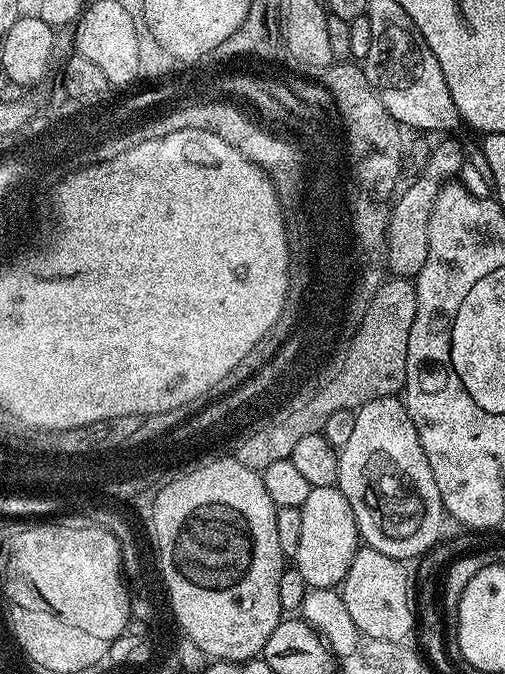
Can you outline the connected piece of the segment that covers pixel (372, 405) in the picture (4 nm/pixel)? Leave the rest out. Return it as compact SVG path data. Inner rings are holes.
M399 395L374 398L355 409L355 413L354 430L338 452L338 487L342 494L346 494L350 510L354 510L360 539L367 547L401 562L408 562L411 556L423 557L441 539L446 513L438 494L438 482L434 482L430 462L426 462L418 430L414 430L414 422L410 422L410 414Z

